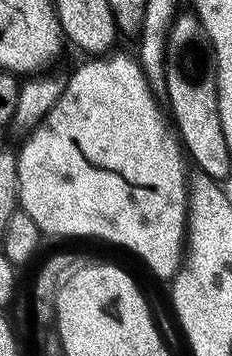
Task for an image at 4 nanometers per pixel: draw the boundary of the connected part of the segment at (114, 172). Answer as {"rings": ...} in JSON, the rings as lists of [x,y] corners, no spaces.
{"rings":[[[110,52],[105,56],[91,57],[74,75],[66,78],[66,87],[56,100],[52,112],[46,114],[38,127],[25,139],[22,150],[17,151],[19,166],[18,201],[22,211],[32,216],[41,233],[59,234],[62,238],[103,238],[106,242],[115,242],[126,250],[131,250],[158,278],[173,279],[184,261],[184,243],[186,241],[186,207],[188,205],[188,167],[181,141],[172,129],[169,121],[162,122],[164,110],[158,107],[159,99],[150,91],[148,80],[137,57]]]}

